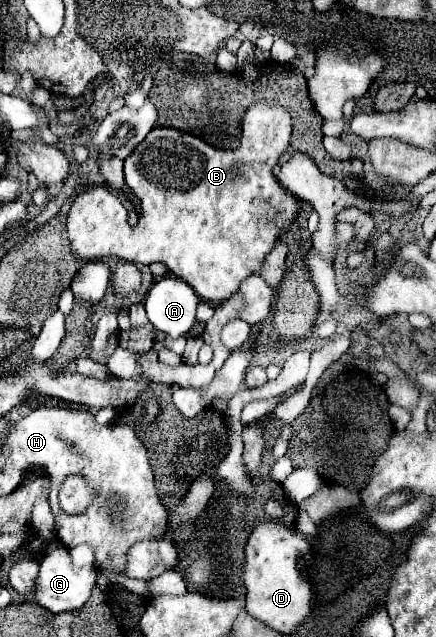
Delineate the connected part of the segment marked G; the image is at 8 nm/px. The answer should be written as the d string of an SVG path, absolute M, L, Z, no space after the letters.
M51 543L45 549L45 557L41 559L41 567L39 567L39 573L37 573L35 587L29 595L23 595L23 599L29 601L29 603L43 605L45 609L49 609L53 613L63 613L63 611L73 611L73 609L83 607L87 597L91 595L91 587L95 587L95 577L91 575L91 567L75 569L71 565L69 549L61 543Z

